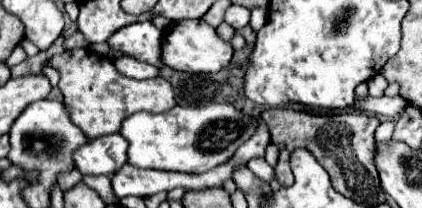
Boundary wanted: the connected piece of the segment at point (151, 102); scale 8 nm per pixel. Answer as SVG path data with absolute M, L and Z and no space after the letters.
M71 49L55 55L49 63L61 73L61 93L71 113L71 121L79 125L89 139L119 133L125 117L137 111L163 113L177 105L173 87L163 77L145 81L125 77L115 69L111 61L107 61L107 57L95 55L91 49Z

